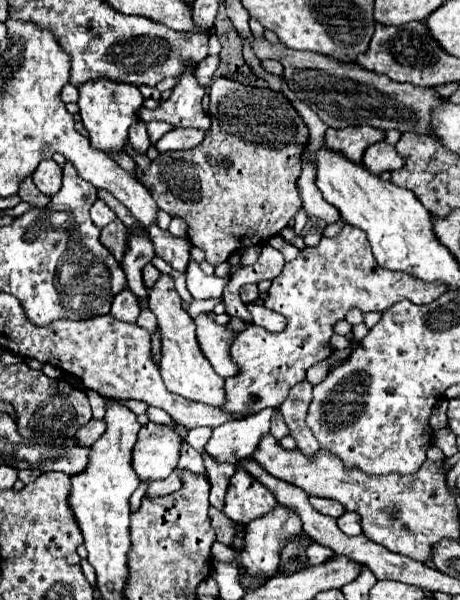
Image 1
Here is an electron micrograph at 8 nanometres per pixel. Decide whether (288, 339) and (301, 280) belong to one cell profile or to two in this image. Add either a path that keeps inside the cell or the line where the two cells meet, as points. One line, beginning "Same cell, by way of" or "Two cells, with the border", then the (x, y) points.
Same cell, by way of (304, 298)

